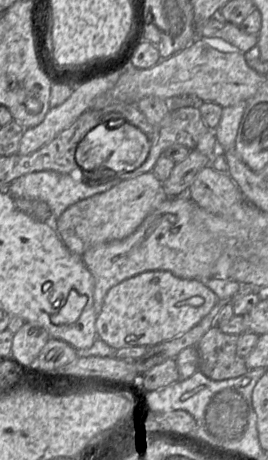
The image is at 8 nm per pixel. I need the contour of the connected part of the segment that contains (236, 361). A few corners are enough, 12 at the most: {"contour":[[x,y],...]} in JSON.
{"contour":[[214,324],[197,347],[199,371],[221,381],[246,374],[239,335]]}

